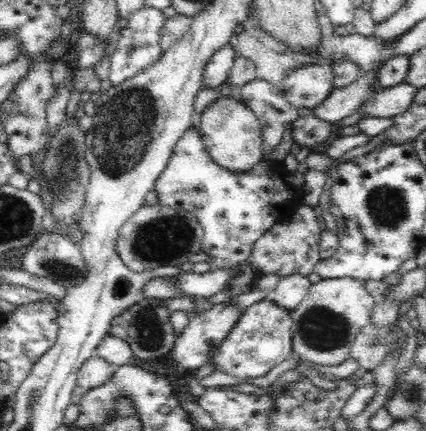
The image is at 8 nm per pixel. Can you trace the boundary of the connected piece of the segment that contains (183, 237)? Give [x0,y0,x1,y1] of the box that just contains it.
[115,206,203,274]

